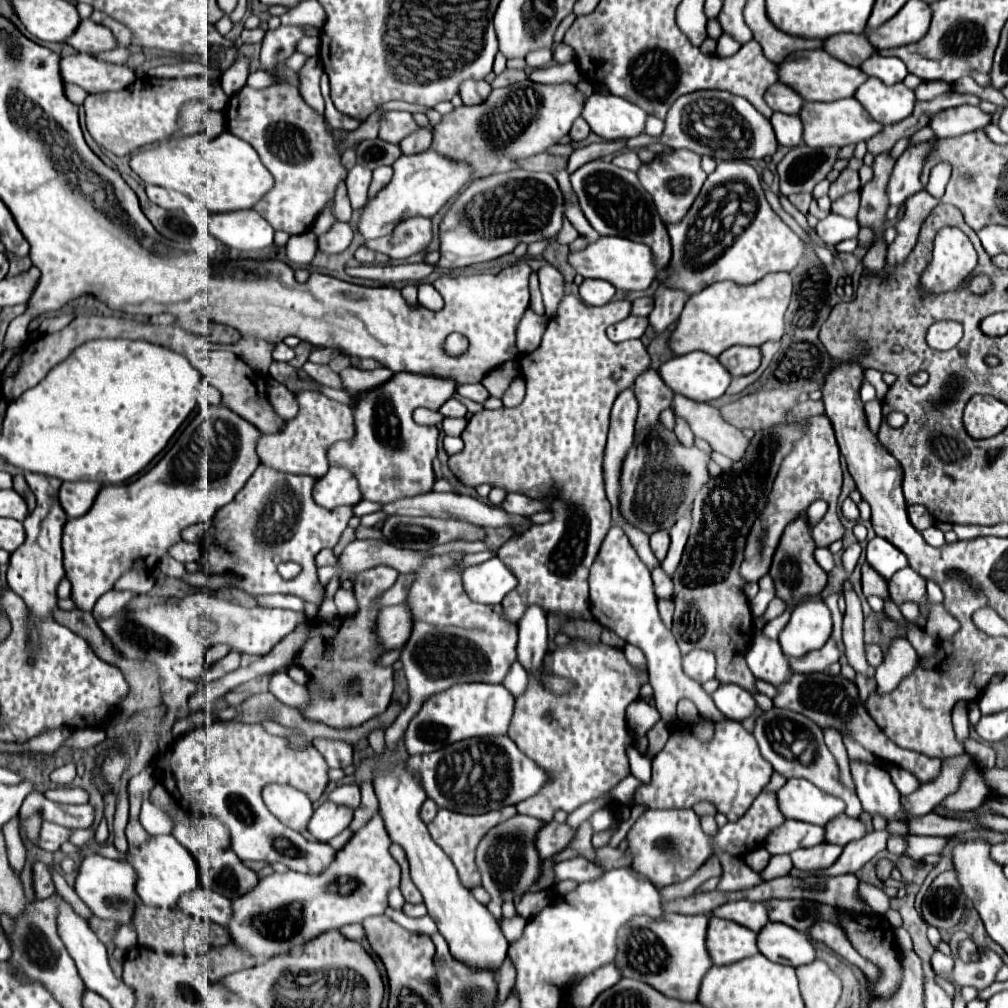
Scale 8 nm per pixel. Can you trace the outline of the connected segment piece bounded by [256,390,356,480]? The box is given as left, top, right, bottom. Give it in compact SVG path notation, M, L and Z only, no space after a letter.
M296 392L296 402L300 406L298 414L284 422L276 434L262 434L256 446L260 462L268 468L288 474L306 474L312 478L322 478L328 472L326 450L336 440L352 440L354 430L354 412L350 406L344 406L336 400L330 400L322 392Z

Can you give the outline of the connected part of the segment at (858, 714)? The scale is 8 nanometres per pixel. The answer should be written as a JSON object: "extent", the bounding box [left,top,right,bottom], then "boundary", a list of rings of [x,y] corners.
{"extent":[774,672,942,782],"boundary":[[[814,672],[814,674],[792,674],[792,678],[788,682],[778,684],[776,690],[778,690],[778,694],[774,696],[774,706],[800,712],[800,714],[804,714],[806,718],[810,718],[812,722],[816,722],[822,728],[830,726],[830,728],[838,730],[840,734],[848,734],[854,742],[858,742],[860,746],[864,746],[876,758],[886,760],[890,764],[896,764],[900,768],[904,768],[904,770],[910,770],[920,782],[934,780],[940,774],[942,760],[928,758],[928,756],[924,756],[920,752],[904,750],[904,748],[896,746],[880,730],[878,724],[868,714],[864,702],[860,700],[858,686],[852,680],[846,680],[844,676],[828,676],[828,674],[822,674],[822,672]]]}

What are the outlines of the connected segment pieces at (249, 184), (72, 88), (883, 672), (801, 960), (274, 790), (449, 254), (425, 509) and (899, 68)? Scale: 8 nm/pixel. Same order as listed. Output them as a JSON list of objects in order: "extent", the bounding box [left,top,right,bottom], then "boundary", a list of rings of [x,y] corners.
[{"extent":[130,130,274,212],"boundary":[[[228,130],[212,140],[202,132],[182,140],[164,140],[154,148],[134,154],[130,168],[144,184],[178,190],[196,202],[204,200],[210,212],[250,210],[274,186],[274,178],[260,162],[258,154]]]},{"extent":[64,84,88,104],"boundary":[[[64,84],[64,94],[66,94],[66,98],[70,98],[74,104],[82,104],[84,102],[84,98],[88,96],[88,92],[86,90],[82,90],[80,86],[76,86],[76,84]]]},{"extent":[876,638,918,694],"boundary":[[[906,638],[892,640],[882,664],[876,668],[878,692],[880,694],[892,692],[900,684],[900,680],[912,672],[916,660],[918,654]]]},{"extent":[758,922,816,968],"boundary":[[[768,922],[758,932],[758,948],[760,954],[770,958],[772,962],[778,962],[780,958],[782,964],[794,968],[816,960],[816,948],[812,944],[812,938],[780,922]]]},{"extent":[264,784,314,832],"boundary":[[[278,784],[266,786],[264,804],[274,816],[278,816],[282,824],[294,828],[296,832],[306,830],[306,822],[314,812],[310,798],[292,786],[278,786]]]},{"extent":[440,170,564,268],"boundary":[[[512,170],[510,174],[496,174],[478,182],[472,182],[448,210],[440,224],[440,268],[466,268],[472,264],[488,262],[514,250],[520,242],[554,240],[562,228],[564,198],[558,182],[548,172]]]},{"extent":[382,492,528,526],"boundary":[[[430,492],[430,494],[420,494],[420,496],[412,496],[412,498],[400,498],[394,502],[388,502],[382,506],[382,510],[392,516],[392,514],[404,514],[404,516],[434,516],[434,518],[452,518],[452,520],[460,520],[460,522],[468,522],[474,526],[508,526],[508,524],[522,524],[528,518],[522,516],[508,516],[502,508],[494,508],[488,506],[472,496],[462,496],[462,494],[454,494],[454,492]]]},{"extent":[860,54,908,84],"boundary":[[[874,54],[874,58],[868,58],[860,66],[860,70],[866,72],[868,76],[880,78],[884,84],[902,82],[906,78],[906,74],[908,74],[908,70],[906,70],[902,60],[898,60],[898,58],[884,58],[880,54]]]}]

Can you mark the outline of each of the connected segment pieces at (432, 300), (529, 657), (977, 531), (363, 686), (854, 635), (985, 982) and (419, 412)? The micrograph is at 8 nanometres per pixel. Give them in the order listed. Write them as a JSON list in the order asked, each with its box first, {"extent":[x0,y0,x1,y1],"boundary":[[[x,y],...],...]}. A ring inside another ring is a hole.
[{"extent":[418,284,444,312],"boundary":[[[420,284],[418,286],[418,304],[432,310],[432,312],[438,312],[444,308],[444,300],[432,284]]]},{"extent":[518,604,548,672],"boundary":[[[532,604],[526,608],[524,616],[518,620],[518,662],[530,672],[542,666],[542,658],[548,652],[548,632],[546,632],[546,612]]]},{"extent":[954,524,988,540],"boundary":[[[954,524],[954,532],[958,534],[958,540],[972,540],[972,538],[976,538],[976,536],[988,536],[988,526]]]},{"extent":[298,566,398,728],"boundary":[[[376,566],[358,574],[358,578],[354,578],[354,594],[356,598],[360,598],[358,612],[350,618],[338,618],[332,624],[312,624],[308,640],[298,652],[298,660],[300,666],[310,674],[312,682],[332,692],[334,700],[324,700],[312,694],[314,706],[310,706],[310,710],[300,710],[302,714],[306,714],[306,718],[316,718],[318,722],[326,722],[334,728],[348,728],[364,724],[366,720],[386,712],[394,690],[392,668],[382,668],[374,664],[380,654],[370,654],[370,634],[374,630],[374,614],[378,614],[374,600],[384,590],[388,590],[396,582],[396,578],[398,574],[390,566]],[[350,684],[356,684],[358,696],[344,694],[344,688]]]},{"extent":[844,582,874,672],"boundary":[[[850,582],[844,584],[846,612],[844,612],[844,640],[848,640],[848,660],[856,672],[874,672],[864,656],[864,634],[862,634],[862,608]]]},{"extent":[940,936,1002,990],"boundary":[[[953,936],[949,942],[952,954],[954,955],[954,968],[950,974],[940,974],[942,980],[946,980],[948,984],[958,984],[958,986],[974,986],[976,990],[984,990],[994,982],[996,970],[1002,966],[1002,960],[996,952],[992,950],[984,950],[984,960],[980,964],[968,964],[962,962],[958,955],[958,944],[960,936]]]},{"extent":[413,407,444,425],"boundary":[[[420,407],[414,411],[413,419],[421,425],[437,425],[442,422],[444,417],[439,412]]]}]

